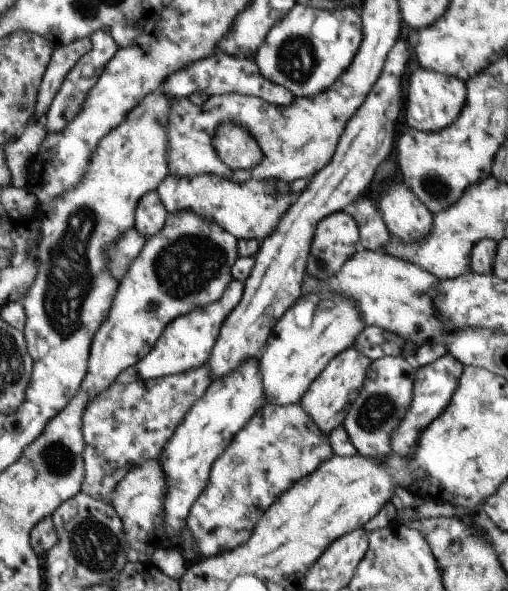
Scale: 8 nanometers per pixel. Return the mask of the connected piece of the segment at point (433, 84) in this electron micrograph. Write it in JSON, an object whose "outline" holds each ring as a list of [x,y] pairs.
{"outline":[[[419,66],[410,76],[406,96],[405,119],[408,126],[426,132],[438,132],[448,128],[464,109],[465,82],[450,75]]]}

